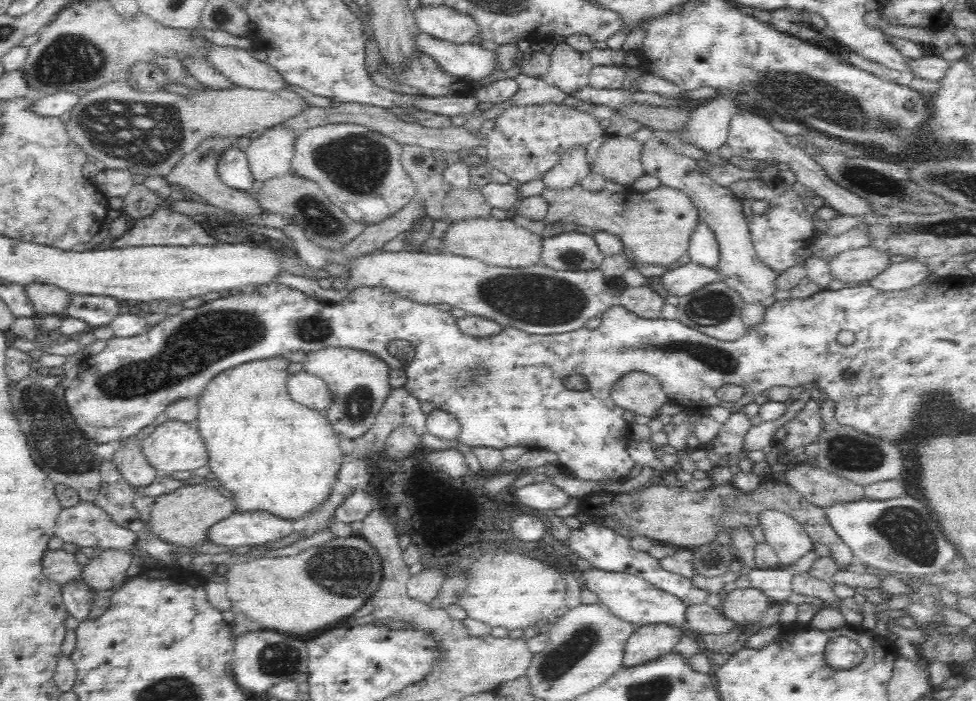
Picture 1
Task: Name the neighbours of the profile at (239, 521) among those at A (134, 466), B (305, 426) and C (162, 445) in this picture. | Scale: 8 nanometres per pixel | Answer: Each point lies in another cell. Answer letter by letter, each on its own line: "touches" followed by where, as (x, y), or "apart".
A: apart
B: touches (266, 511)
C: apart

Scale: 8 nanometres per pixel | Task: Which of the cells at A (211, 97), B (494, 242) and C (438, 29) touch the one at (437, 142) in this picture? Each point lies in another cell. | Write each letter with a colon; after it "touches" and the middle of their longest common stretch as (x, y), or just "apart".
A: touches (291, 115)
B: apart
C: apart

